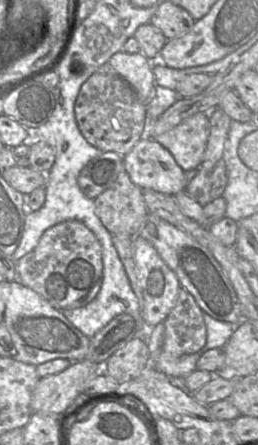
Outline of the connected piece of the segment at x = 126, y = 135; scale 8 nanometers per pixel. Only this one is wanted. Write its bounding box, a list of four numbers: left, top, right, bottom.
[74,62,147,156]

